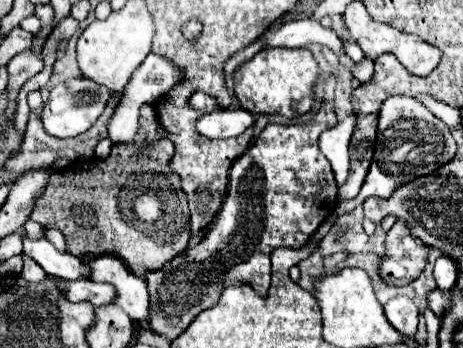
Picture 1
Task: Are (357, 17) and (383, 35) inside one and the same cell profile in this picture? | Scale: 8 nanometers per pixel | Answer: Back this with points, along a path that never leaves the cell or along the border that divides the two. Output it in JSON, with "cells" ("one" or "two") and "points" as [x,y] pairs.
{"cells":"one","points":[[368,30]]}

